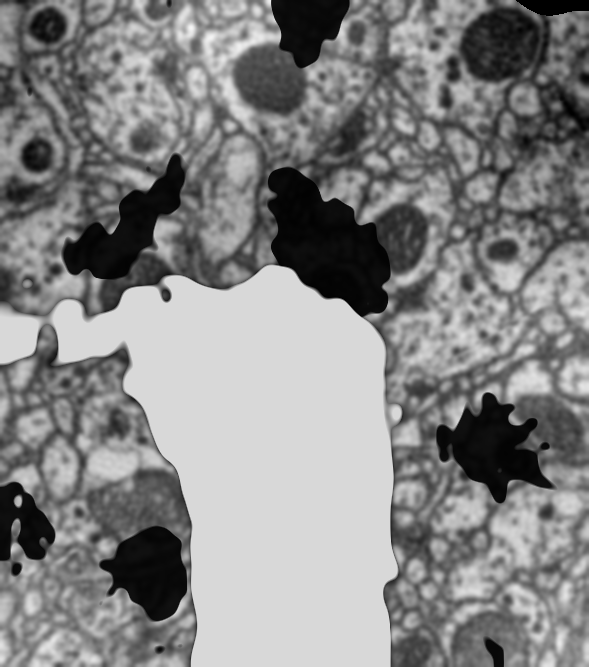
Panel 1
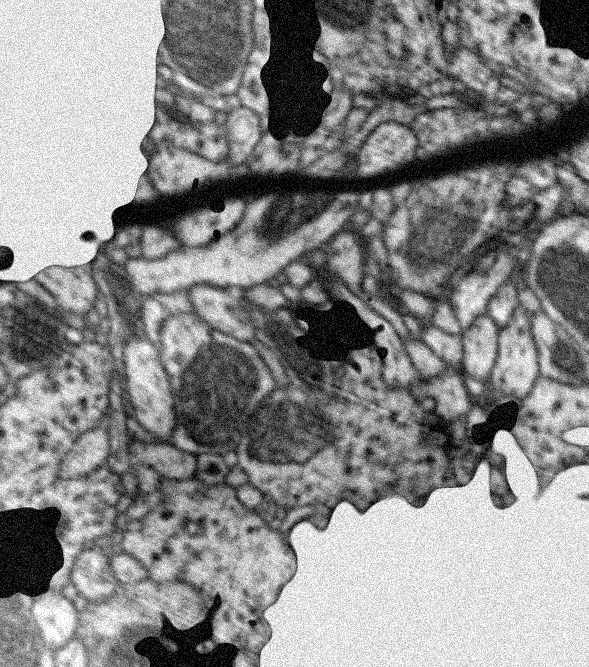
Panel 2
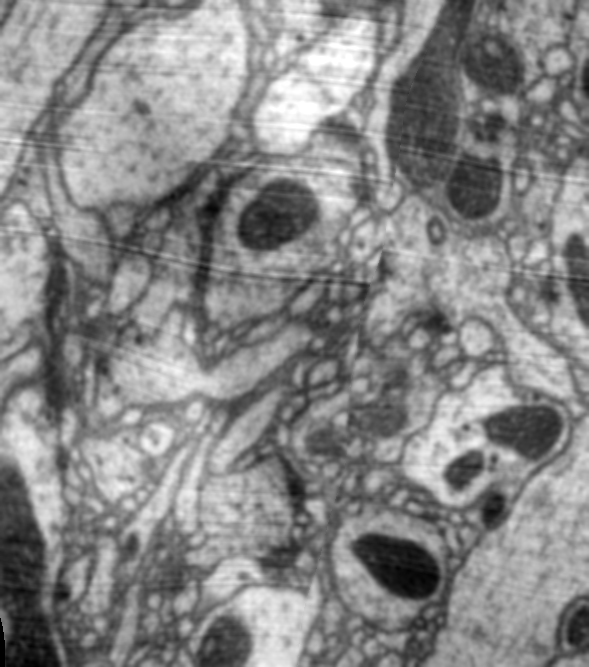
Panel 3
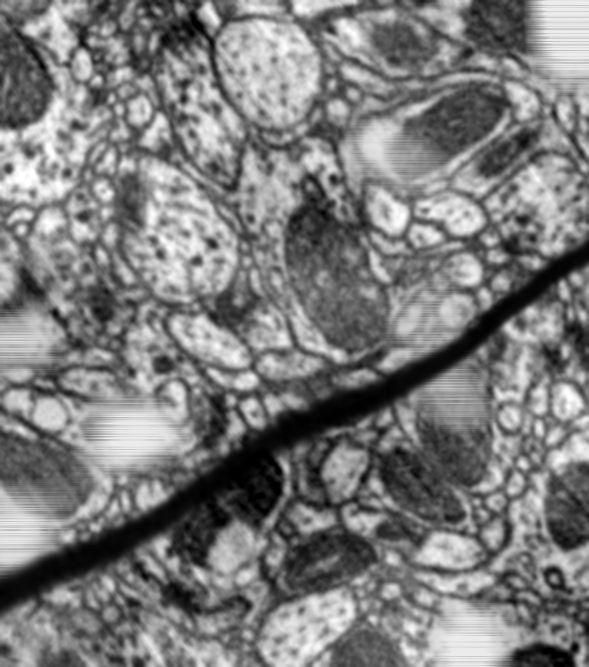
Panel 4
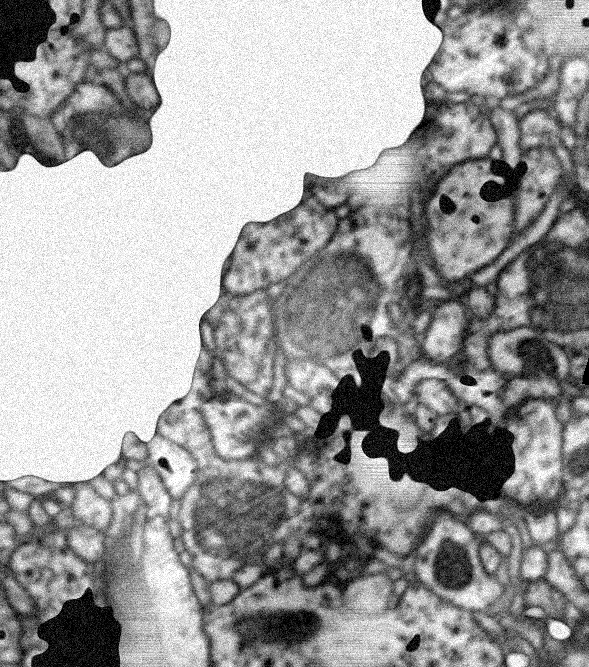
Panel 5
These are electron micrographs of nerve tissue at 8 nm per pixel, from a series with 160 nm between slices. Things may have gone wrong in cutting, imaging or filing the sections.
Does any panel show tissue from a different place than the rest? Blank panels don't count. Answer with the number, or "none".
3

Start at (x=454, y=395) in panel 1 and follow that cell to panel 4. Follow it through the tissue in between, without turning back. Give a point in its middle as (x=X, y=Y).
(x=468, y=268)

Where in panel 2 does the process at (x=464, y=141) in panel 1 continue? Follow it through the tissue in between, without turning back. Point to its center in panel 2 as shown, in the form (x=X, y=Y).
(x=469, y=212)

